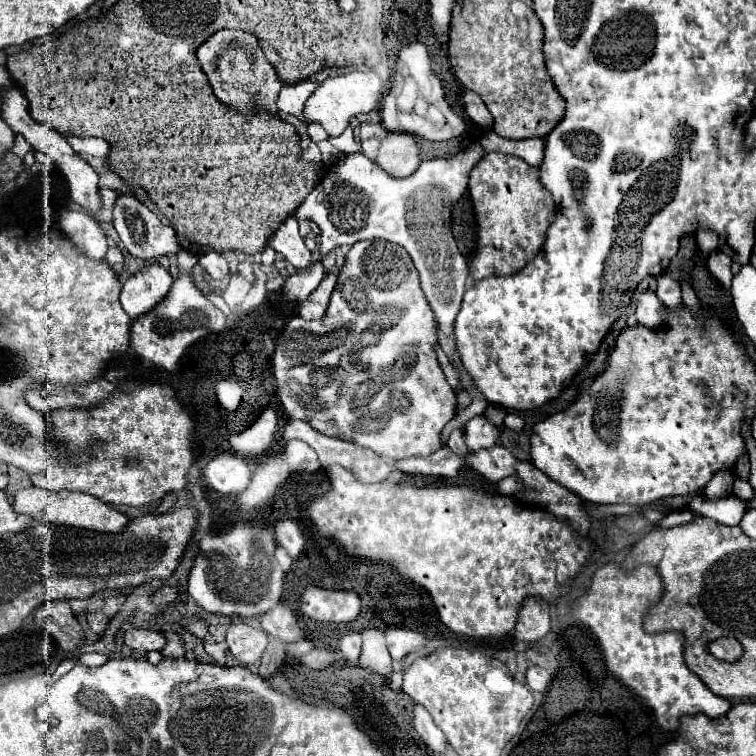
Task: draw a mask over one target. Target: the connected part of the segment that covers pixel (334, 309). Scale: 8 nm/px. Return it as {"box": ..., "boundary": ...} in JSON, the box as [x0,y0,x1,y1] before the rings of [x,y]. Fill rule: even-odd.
{"box":[274,239,456,461],"boundary":[[[372,239],[372,241],[358,241],[352,245],[352,249],[346,255],[346,263],[340,269],[340,277],[338,277],[338,285],[342,287],[342,293],[338,289],[334,289],[334,295],[330,299],[330,307],[324,315],[324,319],[320,321],[304,321],[302,317],[296,317],[292,321],[286,323],[286,329],[282,331],[282,335],[276,341],[276,351],[274,351],[274,377],[278,381],[278,397],[288,413],[288,417],[292,419],[300,419],[300,421],[308,421],[308,425],[328,437],[336,437],[336,439],[344,439],[344,441],[352,441],[360,447],[368,447],[374,453],[400,461],[400,459],[408,459],[408,457],[428,457],[432,453],[436,453],[440,447],[444,447],[442,443],[442,429],[446,427],[446,423],[454,417],[456,413],[456,393],[454,389],[448,385],[442,367],[436,359],[436,343],[438,343],[438,335],[436,335],[436,323],[434,323],[434,313],[430,311],[430,305],[426,305],[426,297],[422,295],[420,289],[420,279],[418,279],[418,271],[410,259],[410,255],[400,247],[394,245],[390,241],[384,239]]]}

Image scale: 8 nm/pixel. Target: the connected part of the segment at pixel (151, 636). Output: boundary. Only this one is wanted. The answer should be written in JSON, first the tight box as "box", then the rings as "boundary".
{"box":[124,629,166,653],"boundary":[[[128,629],[124,633],[124,643],[132,649],[142,649],[144,653],[148,651],[162,651],[166,639],[162,633],[158,631],[150,631],[150,629]]]}

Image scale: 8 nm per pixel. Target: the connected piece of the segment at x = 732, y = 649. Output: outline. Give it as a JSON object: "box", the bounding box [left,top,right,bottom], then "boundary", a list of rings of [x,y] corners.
{"box":[708,637,742,661],"boundary":[[[722,637],[708,645],[708,653],[720,661],[738,661],[742,655],[742,645],[734,637]]]}

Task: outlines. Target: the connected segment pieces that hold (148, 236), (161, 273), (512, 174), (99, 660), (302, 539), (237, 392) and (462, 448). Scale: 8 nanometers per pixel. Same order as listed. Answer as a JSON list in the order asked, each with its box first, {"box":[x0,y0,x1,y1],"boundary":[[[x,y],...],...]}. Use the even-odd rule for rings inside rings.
[{"box":[114,193,178,263],"boundary":[[[120,193],[118,199],[114,201],[114,229],[122,241],[122,245],[128,249],[128,253],[132,253],[134,257],[140,257],[148,263],[158,261],[164,255],[176,253],[178,241],[176,241],[176,233],[172,227],[166,227],[146,205],[142,205],[134,195],[124,195]]]},{"box":[120,263,172,319],"boundary":[[[160,263],[146,265],[140,273],[134,273],[124,281],[120,303],[124,311],[136,319],[138,315],[150,311],[150,307],[154,307],[154,303],[158,303],[158,299],[170,291],[170,283],[172,275],[168,269],[164,269]]]},{"box":[468,155,554,279],"boundary":[[[486,155],[472,169],[468,189],[478,219],[478,251],[468,265],[472,277],[484,279],[492,273],[520,271],[542,249],[546,229],[554,219],[554,201],[538,183],[538,169],[512,155]]]},{"box":[78,653,108,667],"boundary":[[[82,653],[78,657],[78,661],[82,665],[88,665],[88,667],[100,667],[100,665],[104,665],[108,661],[108,657],[106,655],[100,655],[100,653]]]},{"box":[276,521,306,559],"boundary":[[[278,521],[276,523],[276,541],[288,551],[292,559],[298,559],[306,545],[306,533],[296,521]]]},{"box":[216,379,242,411],"boundary":[[[222,379],[216,383],[216,397],[218,397],[218,403],[222,409],[236,411],[236,407],[240,405],[240,399],[242,399],[242,387],[238,381]]]},{"box":[448,429,468,455],"boundary":[[[454,429],[454,431],[450,433],[450,437],[448,437],[448,447],[450,447],[456,455],[466,455],[466,453],[468,453],[466,445],[462,443],[462,429]]]}]

